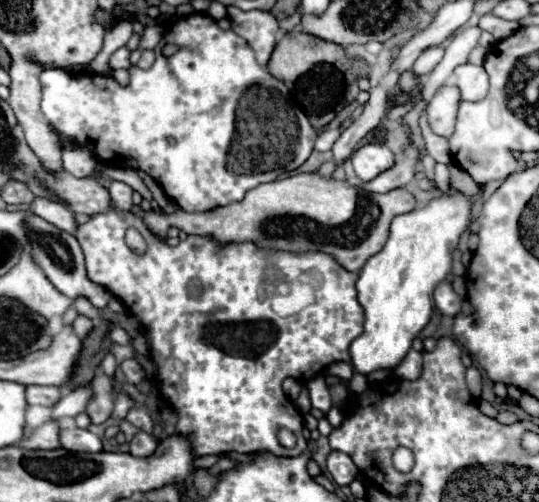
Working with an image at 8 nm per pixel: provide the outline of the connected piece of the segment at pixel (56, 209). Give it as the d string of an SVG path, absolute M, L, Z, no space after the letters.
M36 198L32 210L34 210L40 218L44 218L46 222L58 226L60 230L66 230L68 234L74 234L74 232L76 232L76 226L78 226L78 224L76 224L76 220L74 220L74 214L72 214L64 204Z

